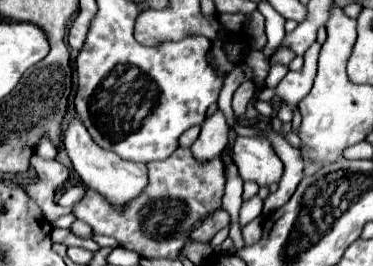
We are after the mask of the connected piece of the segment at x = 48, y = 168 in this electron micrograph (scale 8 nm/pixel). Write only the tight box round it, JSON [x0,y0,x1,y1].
[24,153,72,225]

